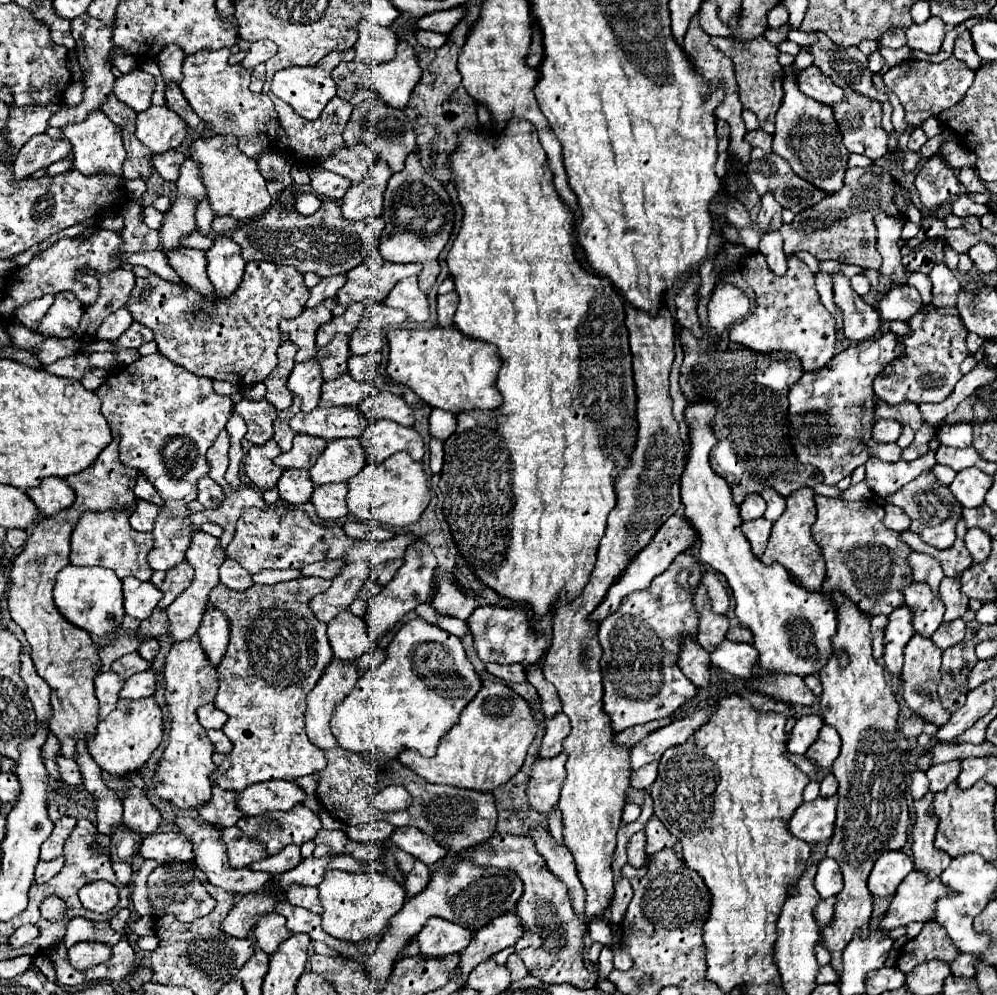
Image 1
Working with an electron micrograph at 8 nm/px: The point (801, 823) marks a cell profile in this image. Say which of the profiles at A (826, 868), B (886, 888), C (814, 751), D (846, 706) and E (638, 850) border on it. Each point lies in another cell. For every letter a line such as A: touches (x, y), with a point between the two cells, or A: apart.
A: apart
B: apart
C: apart
D: touches (835, 817)
E: apart

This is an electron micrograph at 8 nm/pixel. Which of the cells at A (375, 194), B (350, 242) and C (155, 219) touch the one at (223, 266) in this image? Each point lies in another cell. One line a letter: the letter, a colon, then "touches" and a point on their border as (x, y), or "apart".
A: apart
B: touches (238, 246)
C: apart

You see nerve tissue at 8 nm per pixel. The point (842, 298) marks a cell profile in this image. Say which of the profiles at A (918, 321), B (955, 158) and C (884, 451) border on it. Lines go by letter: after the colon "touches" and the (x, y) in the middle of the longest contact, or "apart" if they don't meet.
A: apart
B: apart
C: touches (866, 340)

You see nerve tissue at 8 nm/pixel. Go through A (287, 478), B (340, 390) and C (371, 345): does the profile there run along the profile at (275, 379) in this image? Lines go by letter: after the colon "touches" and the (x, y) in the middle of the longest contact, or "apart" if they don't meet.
A: apart
B: apart
C: apart

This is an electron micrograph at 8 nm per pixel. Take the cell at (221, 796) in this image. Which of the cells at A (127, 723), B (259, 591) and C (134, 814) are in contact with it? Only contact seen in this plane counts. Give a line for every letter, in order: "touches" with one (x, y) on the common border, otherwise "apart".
A: apart
B: touches (224, 788)
C: apart

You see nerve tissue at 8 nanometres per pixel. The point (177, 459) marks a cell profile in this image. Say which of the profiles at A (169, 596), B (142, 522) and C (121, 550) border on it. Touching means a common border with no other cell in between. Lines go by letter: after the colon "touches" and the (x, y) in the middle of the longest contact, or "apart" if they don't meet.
A: touches (175, 564)
B: touches (155, 519)
C: touches (148, 552)

